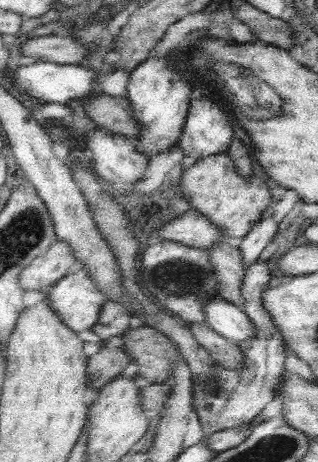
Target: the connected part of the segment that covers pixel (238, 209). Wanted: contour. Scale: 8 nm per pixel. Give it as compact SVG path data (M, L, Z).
M233 137L229 149L223 153L209 155L209 157L197 160L191 167L181 172L178 181L180 196L187 201L191 208L205 216L220 231L220 235L224 239L233 238L237 240L243 238L259 219L260 213L270 203L269 188L265 182L252 177L251 157L247 145Z

